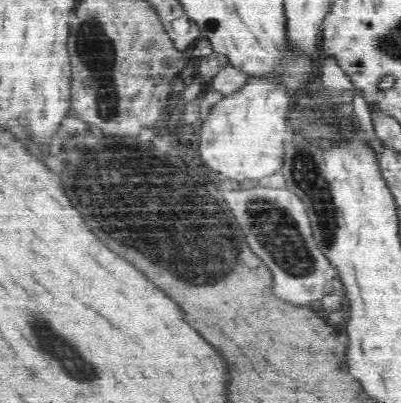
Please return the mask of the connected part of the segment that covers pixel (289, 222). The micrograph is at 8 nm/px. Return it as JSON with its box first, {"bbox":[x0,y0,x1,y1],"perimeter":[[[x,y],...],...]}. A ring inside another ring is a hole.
{"bbox":[223,189,340,303],"perimeter":[[[239,189],[235,191],[225,191],[223,193],[223,201],[227,203],[227,207],[231,209],[239,229],[243,231],[251,251],[261,259],[261,261],[269,267],[275,275],[275,283],[279,283],[279,295],[283,295],[285,299],[293,301],[293,303],[309,303],[309,301],[325,302],[324,296],[331,295],[336,289],[340,288],[340,279],[337,271],[331,267],[328,259],[324,257],[322,252],[315,245],[312,236],[312,227],[310,226],[303,200],[299,199],[295,193],[291,193],[287,189],[251,189],[251,191],[243,191]]]}

